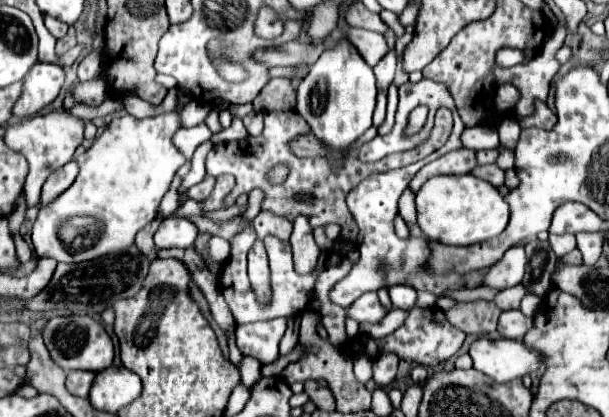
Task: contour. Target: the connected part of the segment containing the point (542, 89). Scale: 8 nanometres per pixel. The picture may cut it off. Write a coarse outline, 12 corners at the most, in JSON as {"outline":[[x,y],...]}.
{"outline":[[565,28],[531,62],[493,66],[495,84],[511,82],[521,92],[519,118],[547,100],[559,70],[555,52]]}

